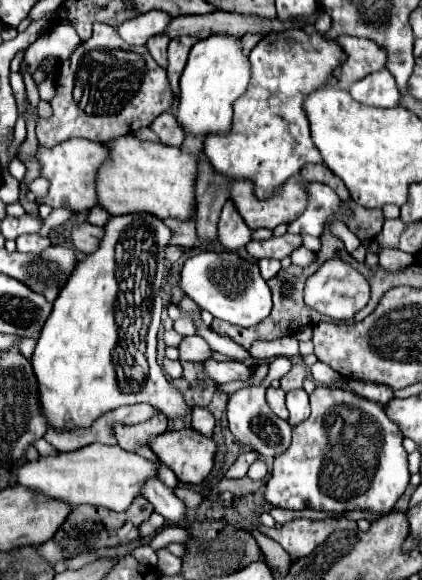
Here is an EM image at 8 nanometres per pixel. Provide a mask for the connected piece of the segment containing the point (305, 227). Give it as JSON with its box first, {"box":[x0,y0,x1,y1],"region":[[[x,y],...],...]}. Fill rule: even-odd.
{"box":[287,184,351,236],"region":[[[309,184],[309,206],[307,210],[293,222],[287,224],[287,232],[291,234],[309,234],[321,236],[325,224],[331,216],[347,212],[351,216],[351,208],[339,200],[339,196],[325,184]]]}

